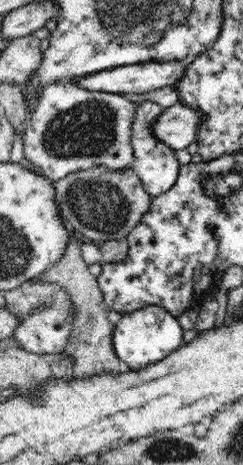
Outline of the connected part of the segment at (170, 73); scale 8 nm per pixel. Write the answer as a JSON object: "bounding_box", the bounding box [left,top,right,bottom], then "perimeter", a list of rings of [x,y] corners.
{"bounding_box":[70,60,188,94],"perimeter":[[[185,60],[136,63],[136,65],[114,67],[92,75],[84,75],[70,83],[84,91],[141,94],[158,87],[176,85],[187,63],[188,61]]]}

